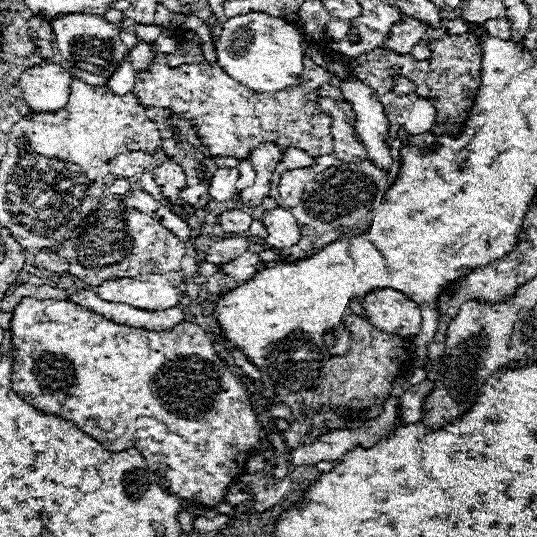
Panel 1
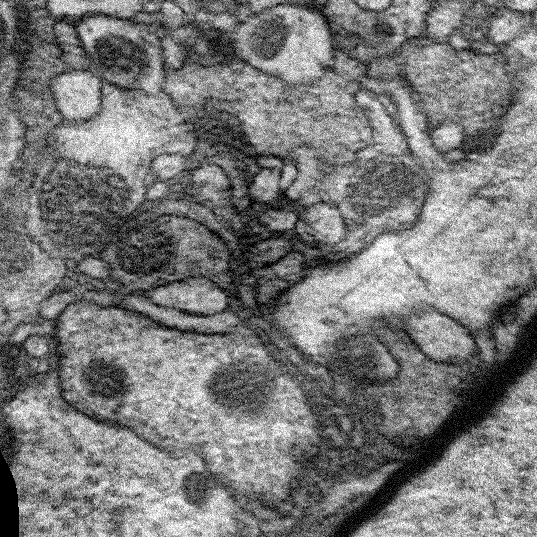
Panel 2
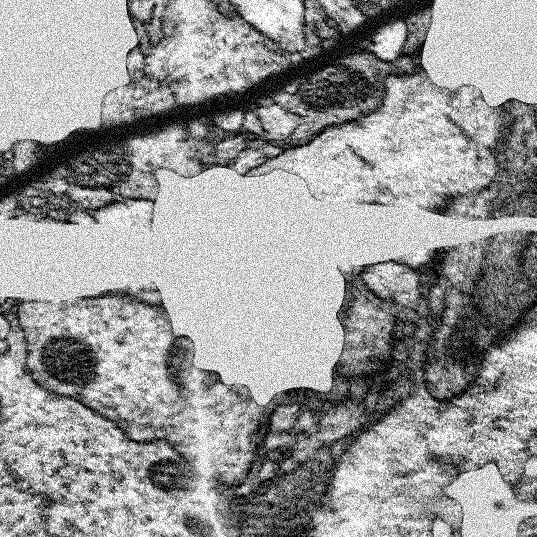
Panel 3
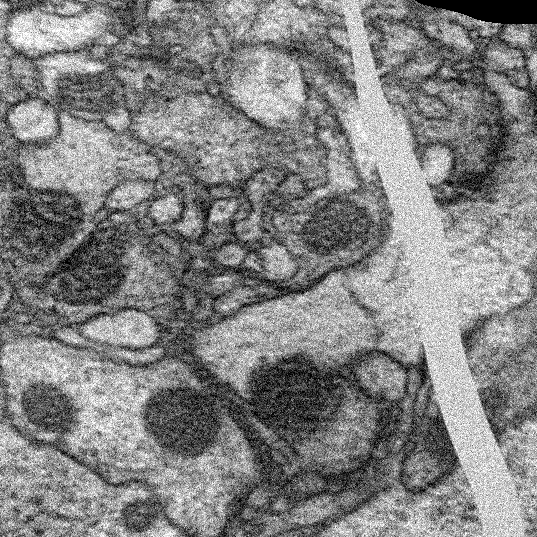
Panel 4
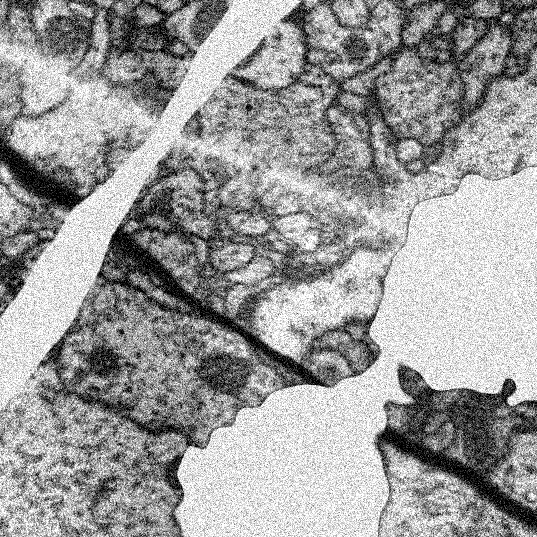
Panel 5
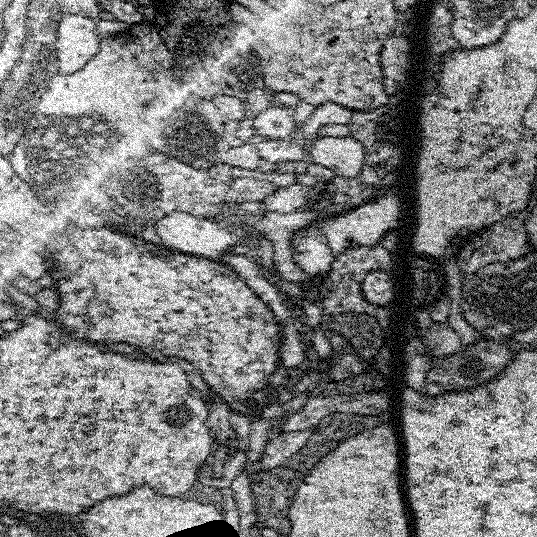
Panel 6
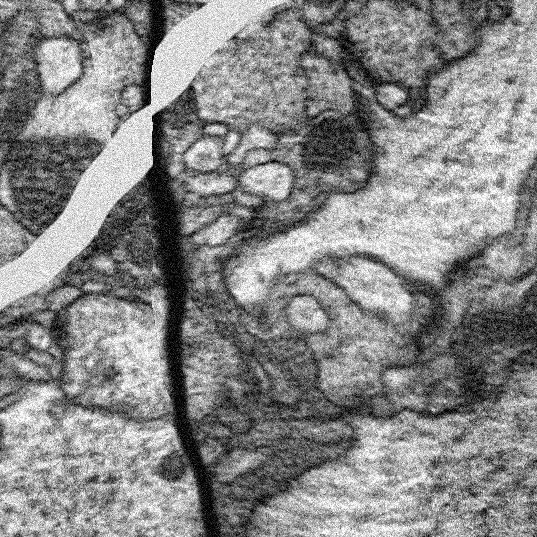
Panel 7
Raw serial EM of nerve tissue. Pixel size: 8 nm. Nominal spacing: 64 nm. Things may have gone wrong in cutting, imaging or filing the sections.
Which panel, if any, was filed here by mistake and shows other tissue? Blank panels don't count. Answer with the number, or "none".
none

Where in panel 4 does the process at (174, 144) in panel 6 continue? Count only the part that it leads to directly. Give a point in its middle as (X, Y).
(168, 208)

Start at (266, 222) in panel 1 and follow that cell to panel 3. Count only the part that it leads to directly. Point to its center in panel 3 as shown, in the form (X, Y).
(279, 124)

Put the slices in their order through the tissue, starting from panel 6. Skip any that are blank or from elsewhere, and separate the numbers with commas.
6, 7, 5, 2, 1, 4, 3

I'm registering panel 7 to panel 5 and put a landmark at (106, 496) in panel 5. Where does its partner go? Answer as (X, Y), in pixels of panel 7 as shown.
(111, 497)

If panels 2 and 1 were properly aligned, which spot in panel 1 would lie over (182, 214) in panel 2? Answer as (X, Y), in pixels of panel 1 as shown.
(140, 212)

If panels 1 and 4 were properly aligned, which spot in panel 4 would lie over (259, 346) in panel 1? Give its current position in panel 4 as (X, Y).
(250, 380)

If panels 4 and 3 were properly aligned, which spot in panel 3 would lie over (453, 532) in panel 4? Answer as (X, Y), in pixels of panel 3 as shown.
(482, 442)

